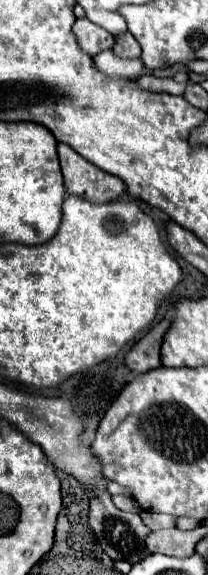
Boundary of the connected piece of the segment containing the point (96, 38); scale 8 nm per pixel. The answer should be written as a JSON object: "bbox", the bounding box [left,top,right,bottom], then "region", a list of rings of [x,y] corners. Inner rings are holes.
{"bbox":[74,17,114,55],"region":[[[86,17],[82,19],[76,19],[74,23],[74,33],[76,33],[76,39],[80,43],[80,47],[88,53],[88,55],[98,55],[100,51],[104,49],[112,49],[114,47],[114,35],[110,35],[106,29],[102,29],[100,25],[94,25],[90,23]]]}

